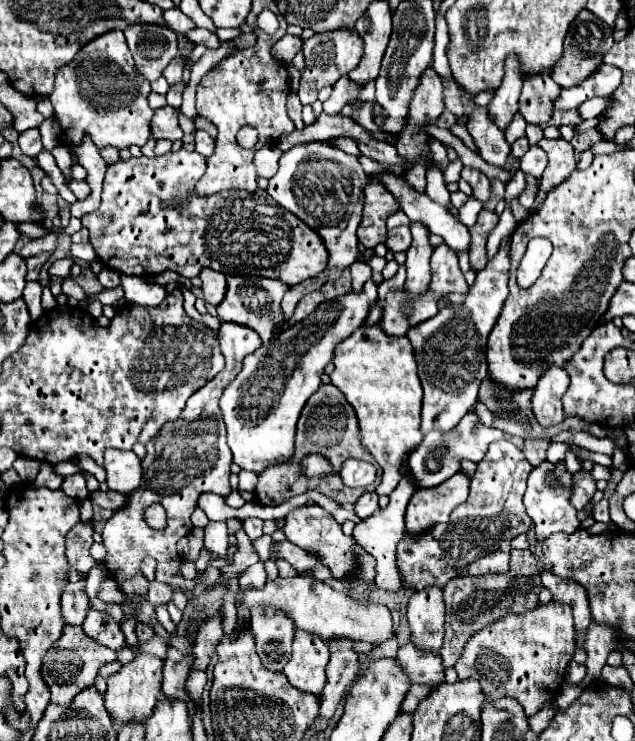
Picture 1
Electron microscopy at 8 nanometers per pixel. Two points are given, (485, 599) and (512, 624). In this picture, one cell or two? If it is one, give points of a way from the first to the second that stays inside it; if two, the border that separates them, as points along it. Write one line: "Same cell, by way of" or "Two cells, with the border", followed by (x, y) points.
Two cells, with the border (454, 667), (461, 658), (467, 641), (475, 633), (481, 632), (487, 625), (493, 624), (507, 613), (526, 613), (540, 604)

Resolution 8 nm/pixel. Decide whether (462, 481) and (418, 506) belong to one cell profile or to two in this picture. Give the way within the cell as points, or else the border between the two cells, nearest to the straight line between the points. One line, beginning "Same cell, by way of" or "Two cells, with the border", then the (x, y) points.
Same cell, by way of (446, 502)

